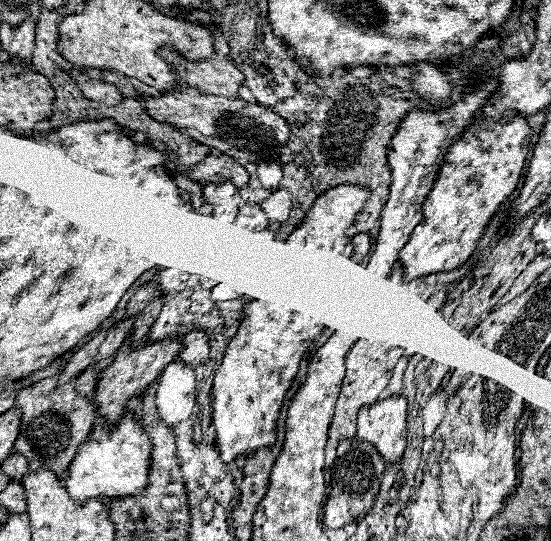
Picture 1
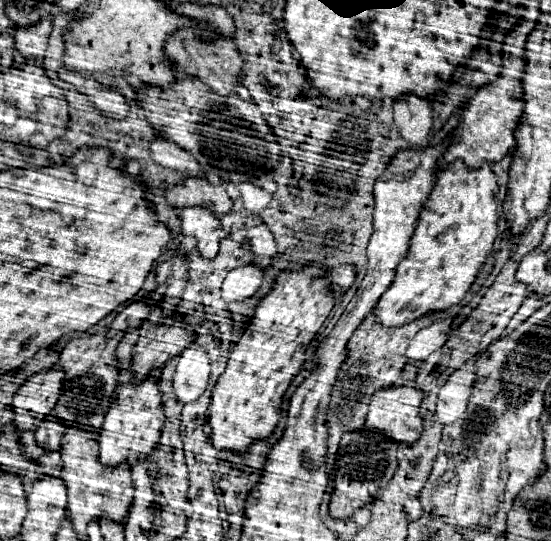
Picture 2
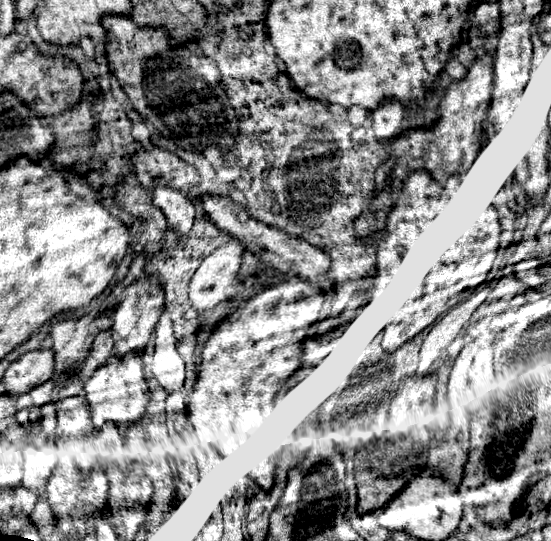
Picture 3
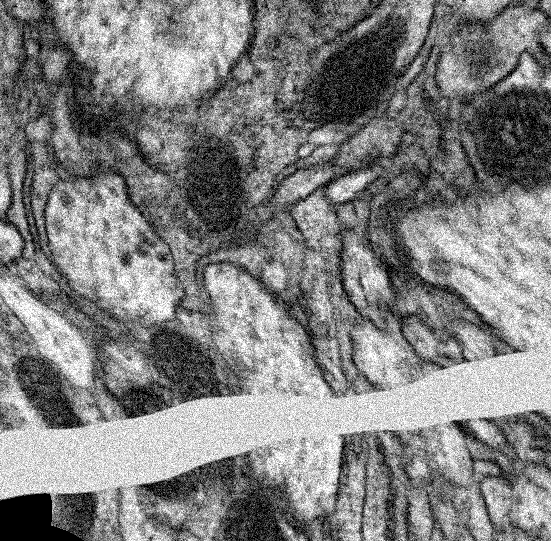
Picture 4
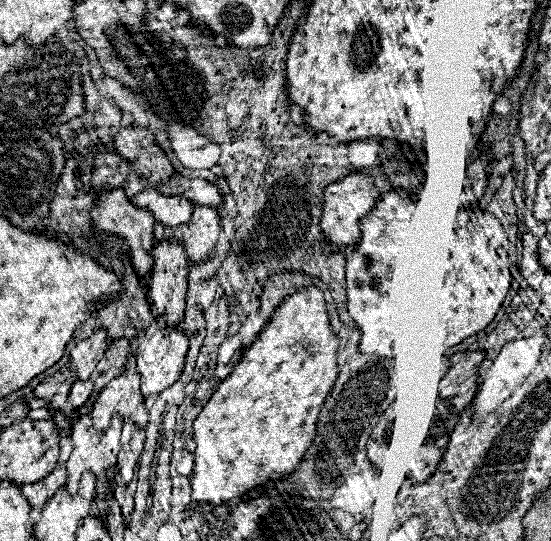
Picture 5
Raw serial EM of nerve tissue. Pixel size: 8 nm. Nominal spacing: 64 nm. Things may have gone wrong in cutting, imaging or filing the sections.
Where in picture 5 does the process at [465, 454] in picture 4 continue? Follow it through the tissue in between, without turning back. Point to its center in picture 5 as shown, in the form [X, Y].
[122, 397]

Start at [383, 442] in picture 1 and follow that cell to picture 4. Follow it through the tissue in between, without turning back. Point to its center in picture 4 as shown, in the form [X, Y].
[126, 369]

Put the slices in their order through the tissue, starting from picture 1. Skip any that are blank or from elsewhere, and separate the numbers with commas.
1, 2, 3, 4, 5

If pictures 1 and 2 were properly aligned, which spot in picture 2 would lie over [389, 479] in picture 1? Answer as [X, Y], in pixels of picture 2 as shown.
[399, 470]

